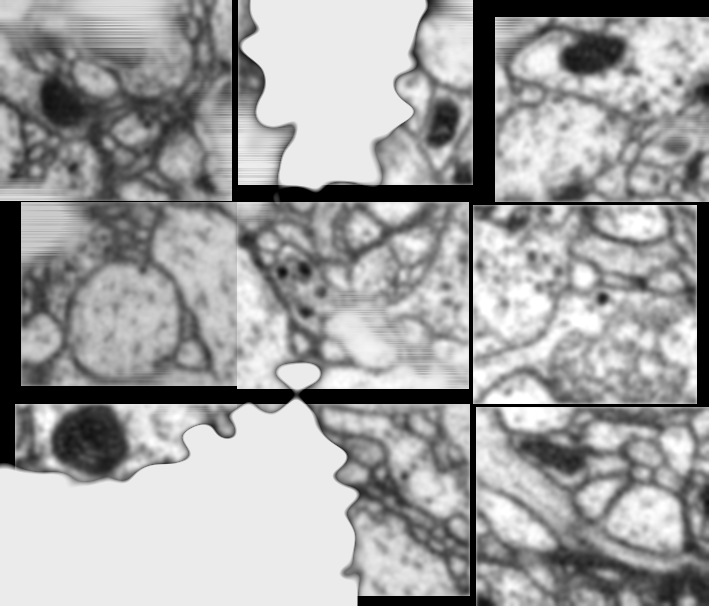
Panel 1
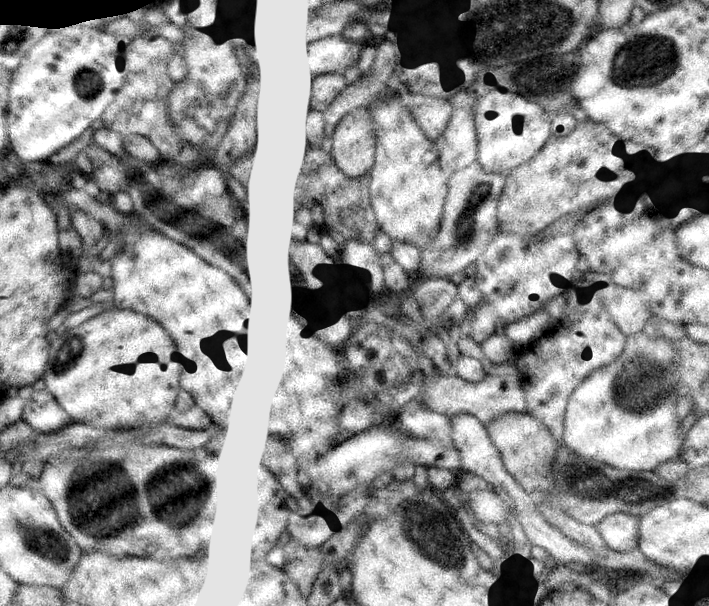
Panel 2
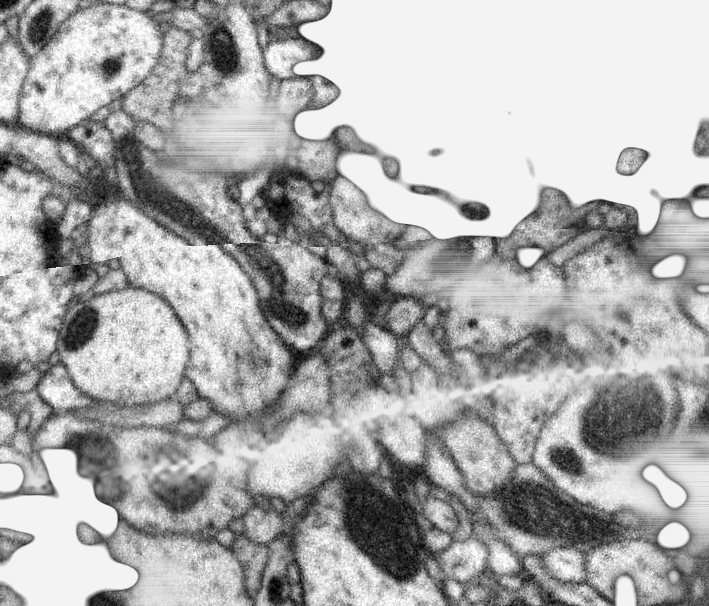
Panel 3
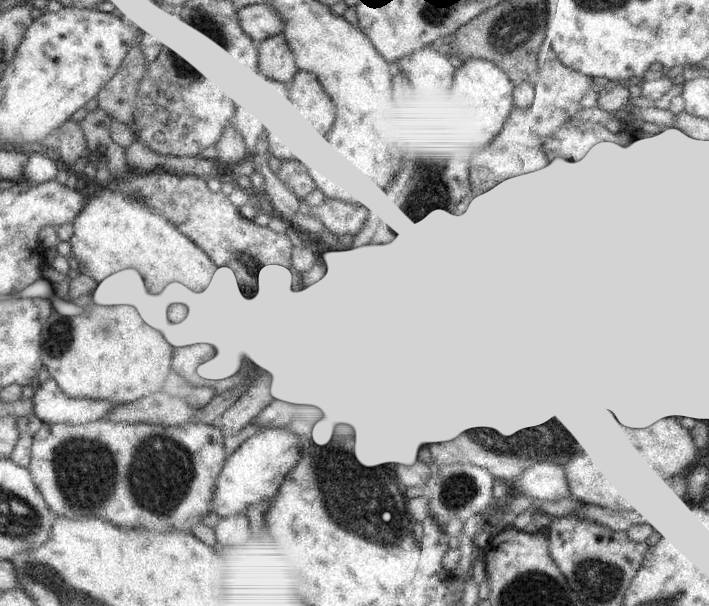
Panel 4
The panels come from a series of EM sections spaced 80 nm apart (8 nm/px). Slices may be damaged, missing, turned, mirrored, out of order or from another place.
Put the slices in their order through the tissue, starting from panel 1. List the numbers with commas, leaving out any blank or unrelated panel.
1, 2, 3, 4

